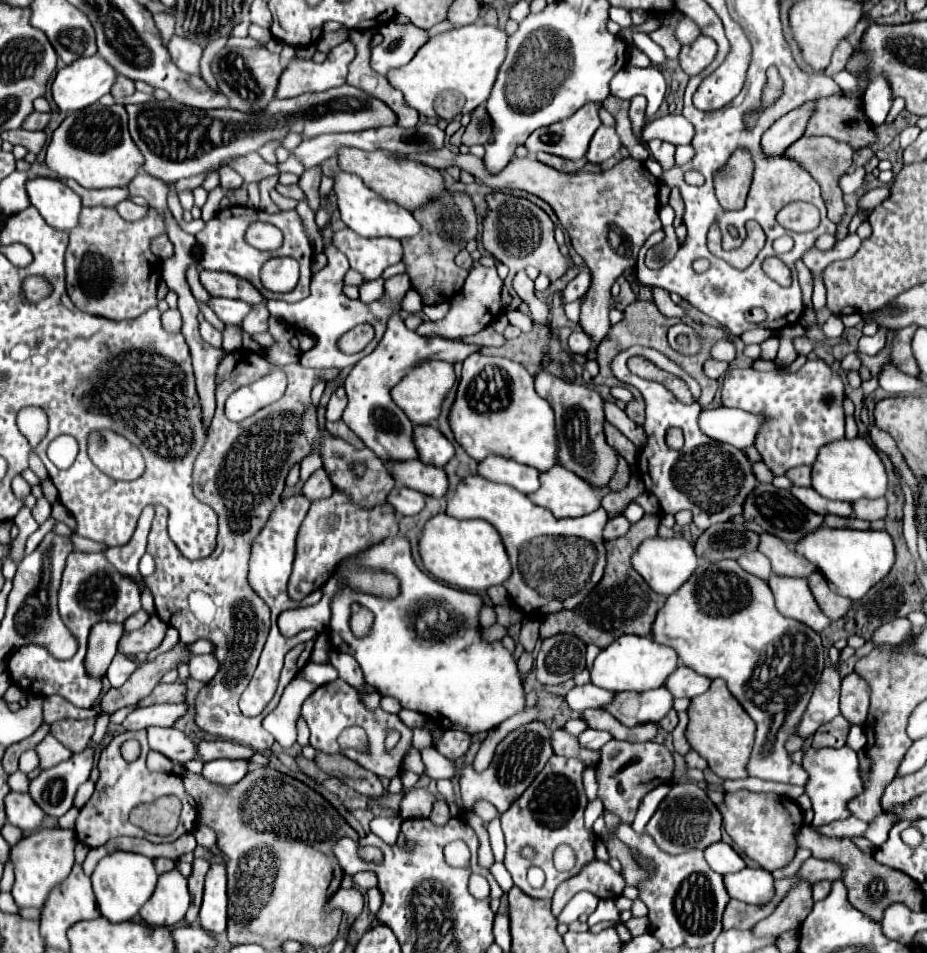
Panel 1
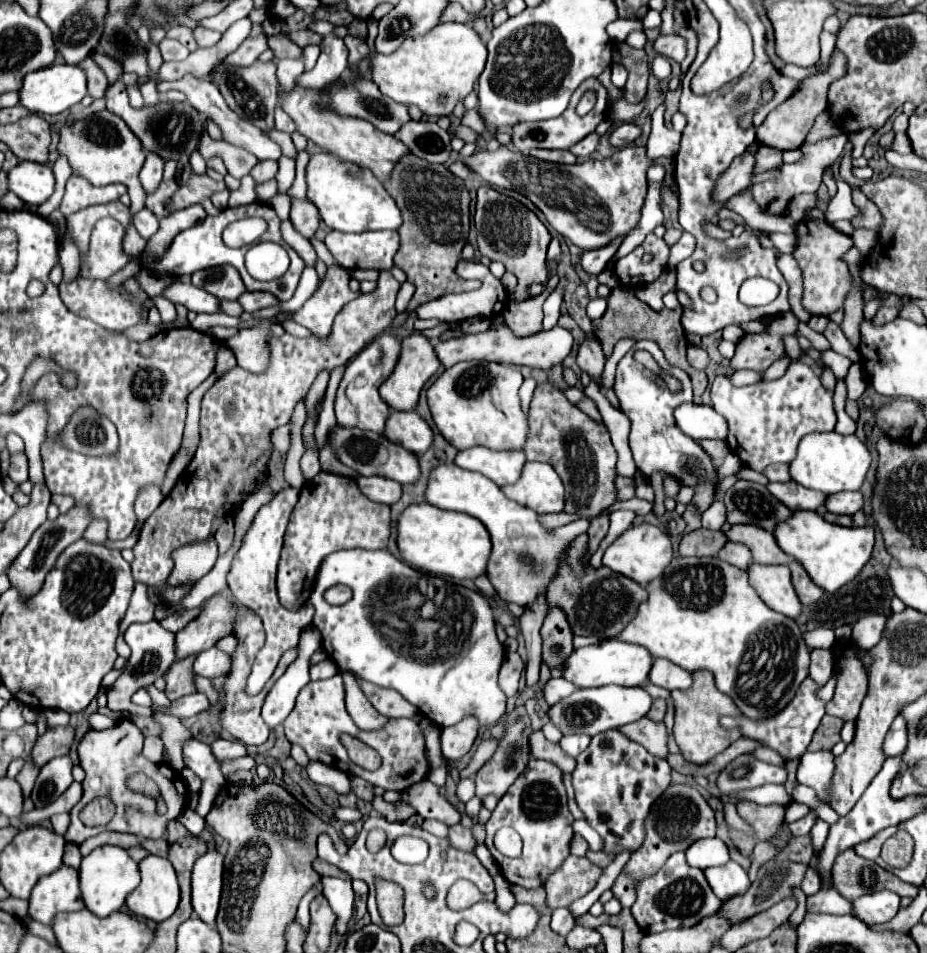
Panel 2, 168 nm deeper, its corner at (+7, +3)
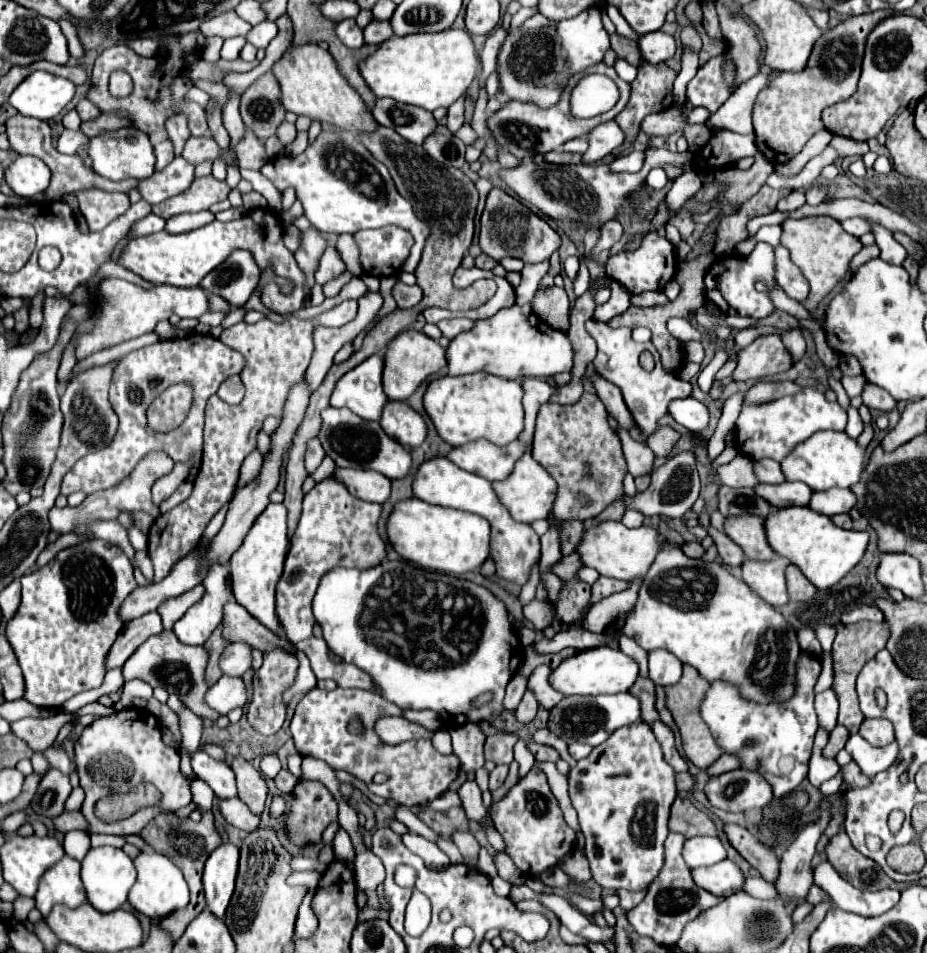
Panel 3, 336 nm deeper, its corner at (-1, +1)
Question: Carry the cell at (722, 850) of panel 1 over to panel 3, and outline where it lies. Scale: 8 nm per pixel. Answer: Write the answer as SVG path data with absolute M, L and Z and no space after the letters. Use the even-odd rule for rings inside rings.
M693 837L685 841L683 857L691 869L707 867L727 859L727 849L719 841L719 837Z

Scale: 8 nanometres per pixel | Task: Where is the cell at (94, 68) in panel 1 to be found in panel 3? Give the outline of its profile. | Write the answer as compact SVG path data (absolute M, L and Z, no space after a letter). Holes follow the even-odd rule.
M33 71L11 93L9 103L21 115L49 121L57 117L73 97L75 97L73 81L59 75L51 75L47 71Z

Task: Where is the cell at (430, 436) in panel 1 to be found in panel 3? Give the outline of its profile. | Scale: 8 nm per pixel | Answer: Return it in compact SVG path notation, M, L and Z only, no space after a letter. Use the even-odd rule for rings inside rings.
M389 401L385 405L381 425L391 439L399 441L407 449L419 447L427 439L425 419L413 407L401 401Z

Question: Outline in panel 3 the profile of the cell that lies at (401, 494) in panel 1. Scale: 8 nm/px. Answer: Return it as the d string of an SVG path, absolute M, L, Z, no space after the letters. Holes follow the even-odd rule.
M335 469L335 479L345 481L353 497L371 503L385 503L391 495L391 479L375 471L357 471L357 469Z

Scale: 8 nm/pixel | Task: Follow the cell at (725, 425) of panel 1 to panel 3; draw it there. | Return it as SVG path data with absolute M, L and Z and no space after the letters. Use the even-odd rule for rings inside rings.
M693 397L673 401L669 413L679 425L687 427L693 433L703 433L709 427L709 409Z

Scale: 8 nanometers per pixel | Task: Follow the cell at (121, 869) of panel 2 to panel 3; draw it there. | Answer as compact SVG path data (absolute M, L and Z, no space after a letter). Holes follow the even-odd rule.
M97 847L89 849L81 863L81 879L87 891L87 901L101 913L111 913L115 909L121 909L121 905L127 901L127 893L133 887L137 877L135 865L131 857L117 847Z

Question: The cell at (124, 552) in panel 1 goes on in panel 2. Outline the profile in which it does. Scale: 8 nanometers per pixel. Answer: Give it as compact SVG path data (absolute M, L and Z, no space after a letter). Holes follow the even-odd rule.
M147 485L135 499L135 515L139 519L139 523L143 523L163 501L163 495L159 491L159 487L155 485Z

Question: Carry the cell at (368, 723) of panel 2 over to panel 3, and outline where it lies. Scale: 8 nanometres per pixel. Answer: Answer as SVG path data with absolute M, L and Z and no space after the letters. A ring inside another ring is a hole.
M379 717L375 721L375 733L387 745L397 745L397 743L403 743L403 741L409 741L409 739L433 735L431 731L407 721L405 717Z

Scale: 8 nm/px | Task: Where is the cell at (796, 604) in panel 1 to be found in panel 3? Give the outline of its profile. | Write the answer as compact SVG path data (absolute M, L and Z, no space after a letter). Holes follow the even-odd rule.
M775 557L775 561L745 561L741 565L743 581L769 605L783 607L789 603L785 569L789 561Z

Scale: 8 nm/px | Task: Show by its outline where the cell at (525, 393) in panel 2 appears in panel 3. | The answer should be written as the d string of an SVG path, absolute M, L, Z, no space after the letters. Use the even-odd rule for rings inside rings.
M519 439L507 447L497 447L489 441L473 441L473 445L455 447L447 459L457 467L477 473L489 481L505 481L525 451L527 443Z

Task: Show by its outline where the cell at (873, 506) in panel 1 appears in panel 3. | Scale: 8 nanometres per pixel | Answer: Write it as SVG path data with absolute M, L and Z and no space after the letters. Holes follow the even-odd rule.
M827 489L823 493L815 493L809 507L829 517L837 513L849 513L855 507L855 495L851 489Z

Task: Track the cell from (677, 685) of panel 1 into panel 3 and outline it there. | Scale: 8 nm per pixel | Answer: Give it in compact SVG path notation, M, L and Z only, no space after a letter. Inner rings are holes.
M657 649L649 653L649 677L655 685L675 685L683 675L683 665L671 653Z

